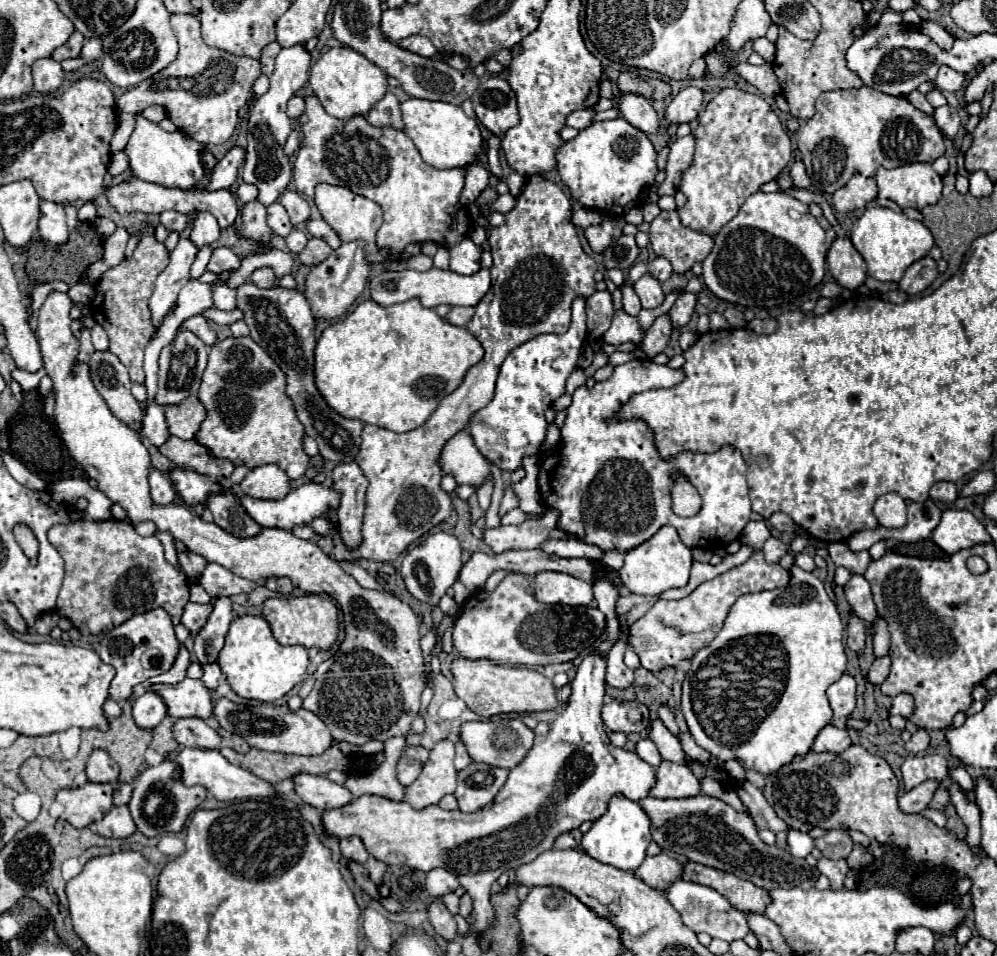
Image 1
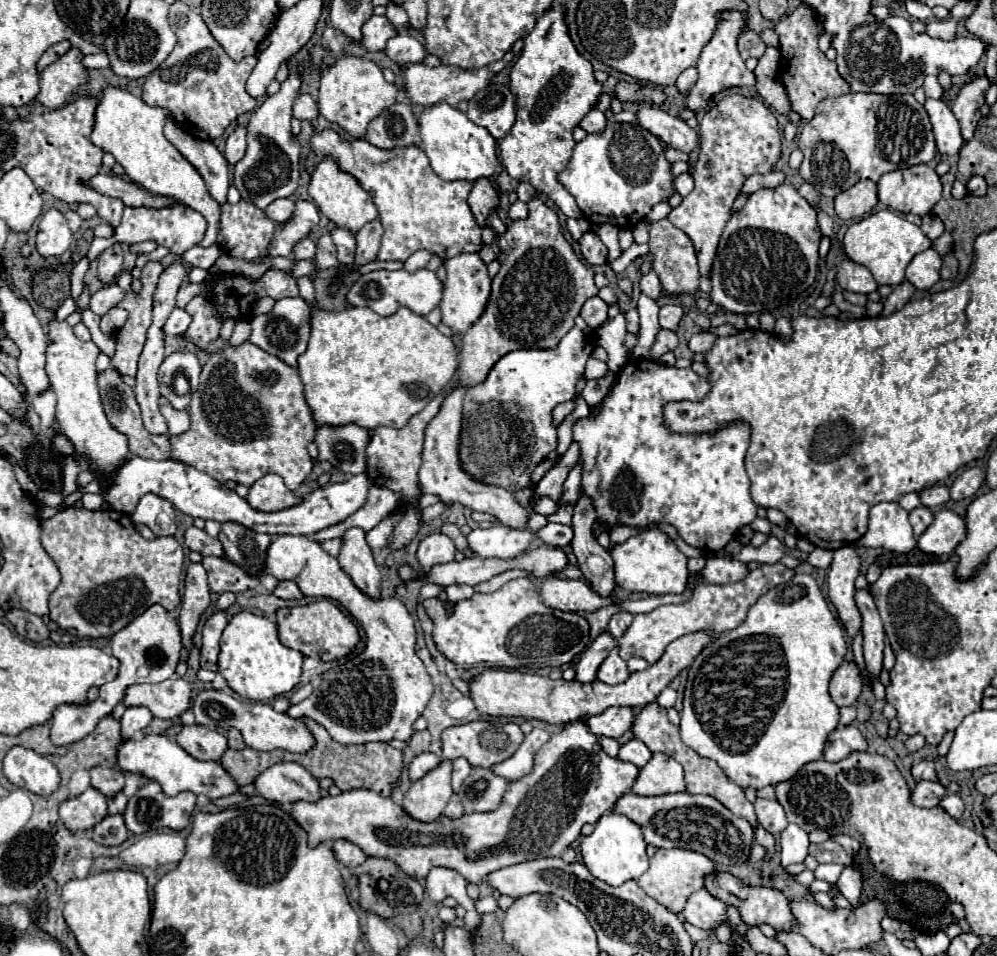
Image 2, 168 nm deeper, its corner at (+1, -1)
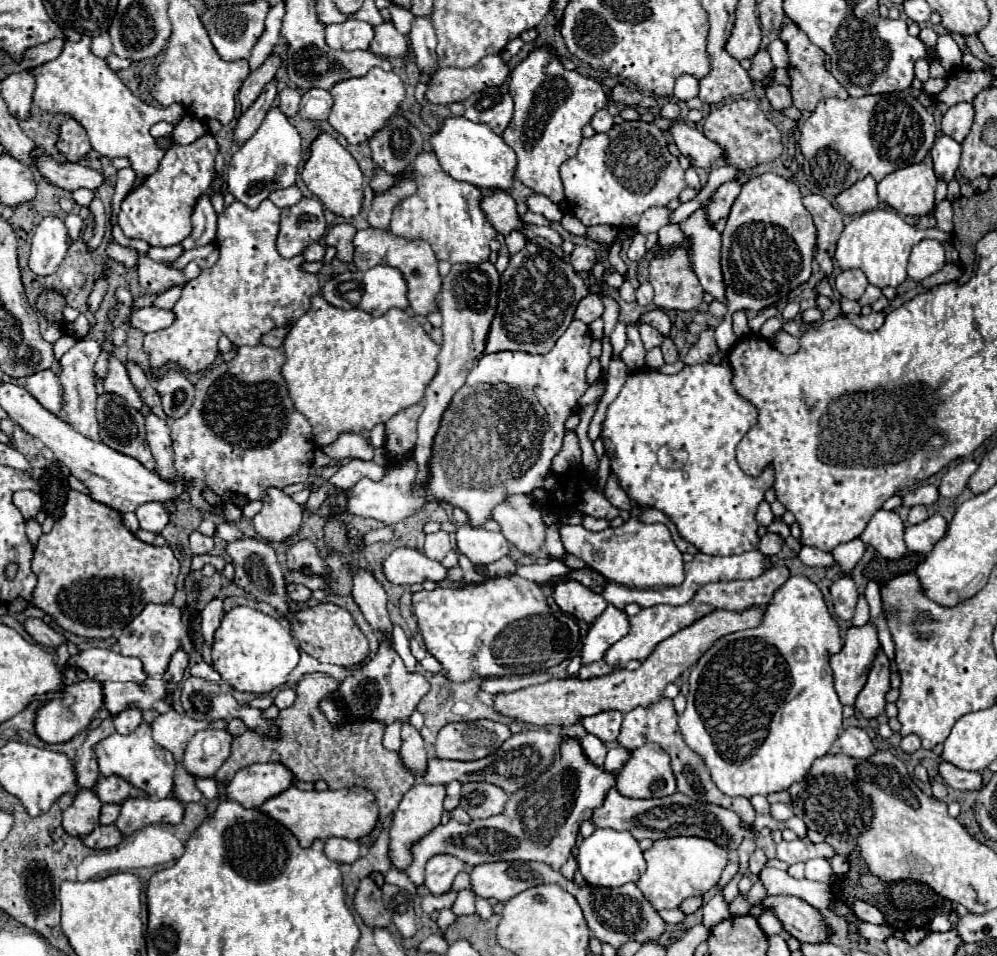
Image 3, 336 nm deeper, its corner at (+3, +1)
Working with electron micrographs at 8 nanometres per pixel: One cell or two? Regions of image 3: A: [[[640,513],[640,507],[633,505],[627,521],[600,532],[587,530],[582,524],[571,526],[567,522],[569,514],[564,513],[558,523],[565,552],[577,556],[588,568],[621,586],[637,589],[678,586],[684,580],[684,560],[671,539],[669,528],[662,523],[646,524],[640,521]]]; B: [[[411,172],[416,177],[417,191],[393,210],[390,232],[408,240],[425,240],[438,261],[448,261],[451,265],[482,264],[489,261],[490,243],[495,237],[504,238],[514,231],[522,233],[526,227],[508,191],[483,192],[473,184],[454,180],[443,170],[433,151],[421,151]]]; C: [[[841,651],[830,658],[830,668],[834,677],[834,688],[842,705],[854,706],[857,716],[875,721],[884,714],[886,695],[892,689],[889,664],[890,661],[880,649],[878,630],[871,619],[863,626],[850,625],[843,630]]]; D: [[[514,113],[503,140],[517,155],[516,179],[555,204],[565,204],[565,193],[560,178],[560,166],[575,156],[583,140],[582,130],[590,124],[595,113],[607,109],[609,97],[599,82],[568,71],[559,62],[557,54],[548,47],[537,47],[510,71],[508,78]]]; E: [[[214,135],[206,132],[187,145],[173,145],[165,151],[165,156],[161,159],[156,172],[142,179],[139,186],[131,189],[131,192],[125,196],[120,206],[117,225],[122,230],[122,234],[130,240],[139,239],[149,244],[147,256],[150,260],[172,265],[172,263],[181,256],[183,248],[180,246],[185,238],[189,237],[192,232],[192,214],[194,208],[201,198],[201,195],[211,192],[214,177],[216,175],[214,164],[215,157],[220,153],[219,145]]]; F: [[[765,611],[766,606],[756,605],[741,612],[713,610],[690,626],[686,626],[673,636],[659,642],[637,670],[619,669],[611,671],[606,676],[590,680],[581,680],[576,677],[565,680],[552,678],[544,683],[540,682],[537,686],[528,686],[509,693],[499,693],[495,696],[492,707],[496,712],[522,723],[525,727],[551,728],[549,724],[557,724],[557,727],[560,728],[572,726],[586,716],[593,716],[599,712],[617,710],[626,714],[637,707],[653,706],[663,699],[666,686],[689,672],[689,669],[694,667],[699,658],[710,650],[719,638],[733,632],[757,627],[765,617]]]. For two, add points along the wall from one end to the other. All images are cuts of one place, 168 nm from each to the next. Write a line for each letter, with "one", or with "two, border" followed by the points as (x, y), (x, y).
A: one
B: two, border (484, 192), (480, 205), (486, 215), (486, 219), (499, 236)
C: two, border (879, 648), (868, 671), (866, 681), (856, 695), (854, 705)
D: one
E: two, border (179, 245), (164, 246), (150, 246)
F: one

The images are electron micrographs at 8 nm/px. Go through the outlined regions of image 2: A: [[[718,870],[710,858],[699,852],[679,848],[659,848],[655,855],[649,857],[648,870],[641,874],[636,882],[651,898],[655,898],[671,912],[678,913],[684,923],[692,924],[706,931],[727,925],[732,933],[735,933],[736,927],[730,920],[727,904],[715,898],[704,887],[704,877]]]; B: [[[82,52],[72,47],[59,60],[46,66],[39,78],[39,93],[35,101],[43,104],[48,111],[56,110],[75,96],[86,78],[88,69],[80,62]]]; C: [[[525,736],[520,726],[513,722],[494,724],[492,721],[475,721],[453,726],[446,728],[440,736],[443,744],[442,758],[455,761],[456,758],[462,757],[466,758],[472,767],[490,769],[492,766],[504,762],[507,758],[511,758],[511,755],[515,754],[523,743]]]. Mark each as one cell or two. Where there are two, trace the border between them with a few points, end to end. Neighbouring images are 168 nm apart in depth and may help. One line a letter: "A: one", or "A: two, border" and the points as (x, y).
A: two, border (704, 887), (697, 889), (684, 901), (680, 913)
B: one
C: one

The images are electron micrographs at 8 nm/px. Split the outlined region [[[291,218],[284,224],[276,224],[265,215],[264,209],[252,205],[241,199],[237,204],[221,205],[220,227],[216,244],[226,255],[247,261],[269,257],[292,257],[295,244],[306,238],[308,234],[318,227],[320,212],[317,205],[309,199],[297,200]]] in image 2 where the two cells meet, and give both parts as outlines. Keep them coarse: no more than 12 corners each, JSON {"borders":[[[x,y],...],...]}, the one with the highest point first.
{"borders":[[[241,199],[221,205],[216,244],[247,261],[267,256],[276,222]],[[299,199],[276,225],[269,257],[292,257],[295,244],[320,223],[313,201]]]}

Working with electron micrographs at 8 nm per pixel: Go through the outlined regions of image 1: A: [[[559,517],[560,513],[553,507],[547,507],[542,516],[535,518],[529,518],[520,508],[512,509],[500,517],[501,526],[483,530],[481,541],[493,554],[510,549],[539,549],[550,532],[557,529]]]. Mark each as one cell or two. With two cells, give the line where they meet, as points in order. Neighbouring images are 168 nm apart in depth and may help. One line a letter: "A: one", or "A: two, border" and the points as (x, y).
A: two, border (528, 518), (521, 523), (501, 526)

